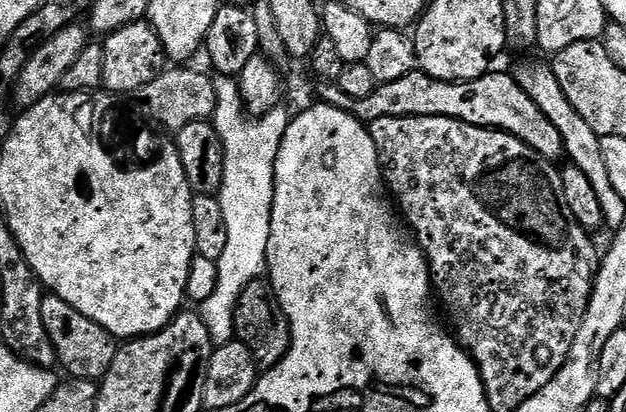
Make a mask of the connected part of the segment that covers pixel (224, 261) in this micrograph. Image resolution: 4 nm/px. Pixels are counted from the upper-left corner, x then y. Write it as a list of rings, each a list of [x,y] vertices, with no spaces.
[[[218,75],[217,105],[211,117],[211,123],[217,127],[219,138],[223,142],[223,182],[219,199],[223,206],[223,215],[227,221],[227,246],[223,249],[223,258],[219,258],[219,282],[215,286],[215,294],[199,305],[201,321],[207,326],[207,334],[214,340],[216,336],[235,336],[235,306],[239,302],[239,294],[252,280],[262,279],[266,275],[267,238],[271,234],[271,210],[273,209],[273,187],[275,186],[275,162],[279,154],[279,146],[283,134],[287,134],[287,126],[291,112],[285,106],[272,108],[265,116],[250,118],[247,109],[241,102],[241,91],[237,88],[236,79]]]

